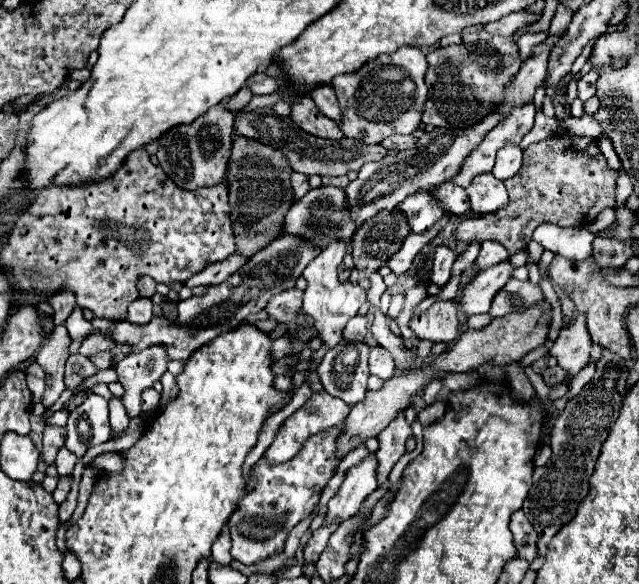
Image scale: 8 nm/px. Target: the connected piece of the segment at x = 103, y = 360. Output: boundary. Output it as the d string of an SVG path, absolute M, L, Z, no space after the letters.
M98 352L98 354L90 356L90 362L92 362L98 370L104 370L104 368L110 368L110 366L112 366L112 356L110 356L110 352Z

